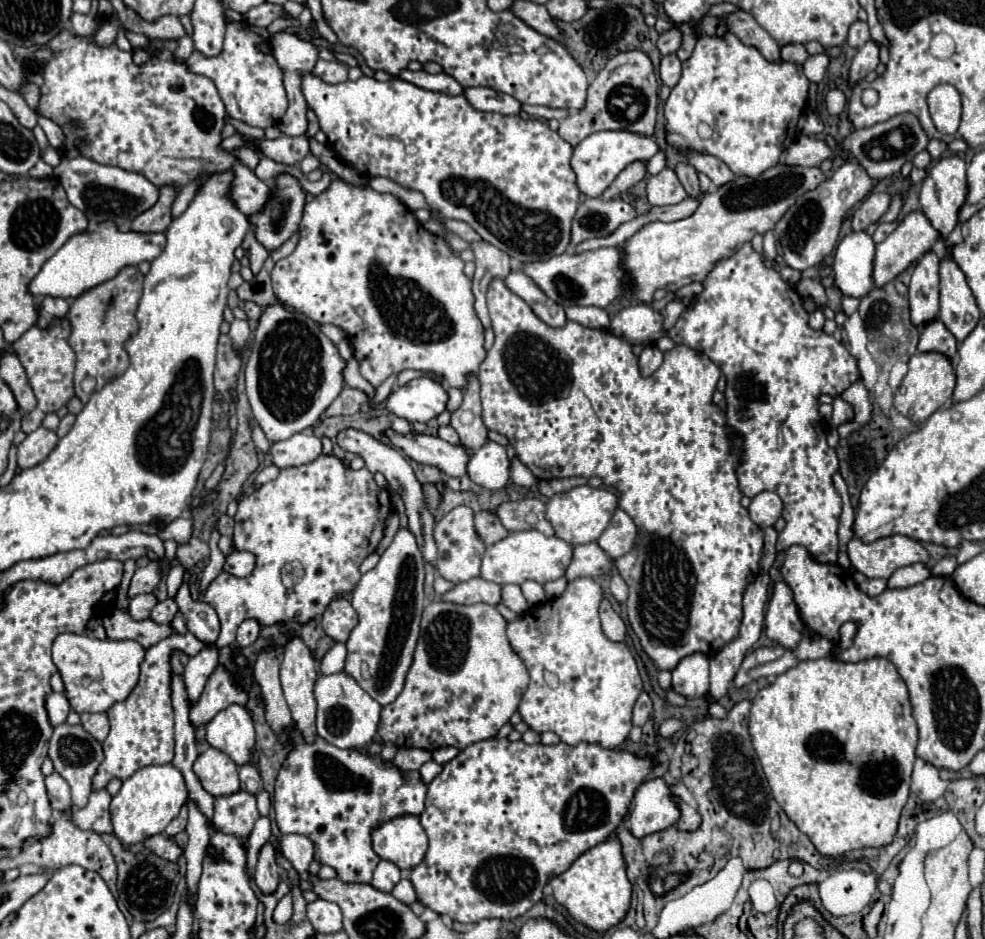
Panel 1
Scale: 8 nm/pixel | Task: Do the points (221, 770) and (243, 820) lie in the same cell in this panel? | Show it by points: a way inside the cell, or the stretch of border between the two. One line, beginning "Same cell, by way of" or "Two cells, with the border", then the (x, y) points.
Two cells, with the border (215, 797), (228, 796), (228, 794), (234, 794), (234, 792), (238, 792), (238, 790), (241, 789)

